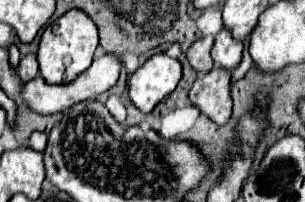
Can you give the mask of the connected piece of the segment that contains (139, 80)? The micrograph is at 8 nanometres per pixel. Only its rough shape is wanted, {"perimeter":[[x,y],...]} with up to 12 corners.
{"perimeter":[[166,52],[130,78],[130,100],[150,112],[182,78]]}

